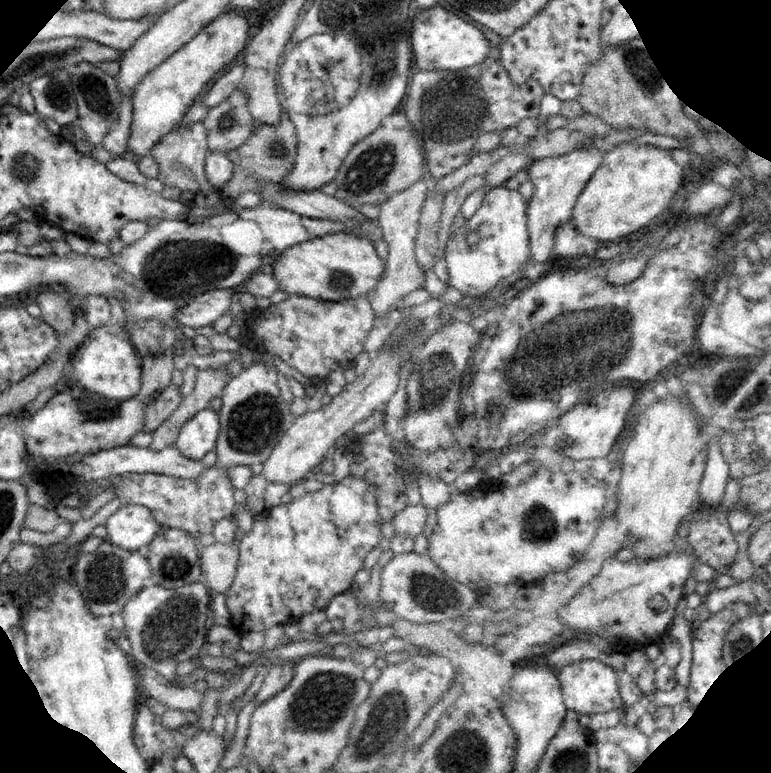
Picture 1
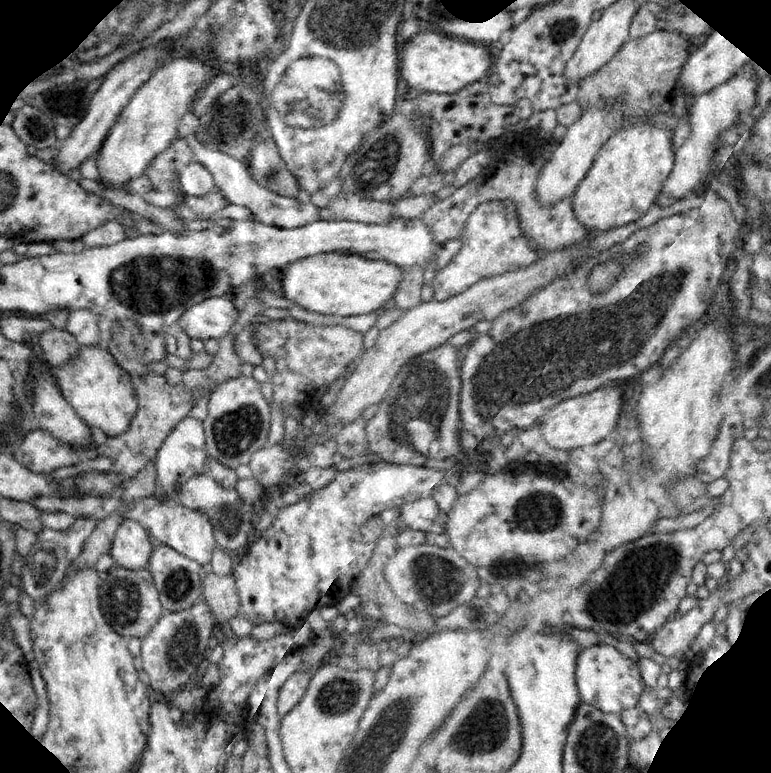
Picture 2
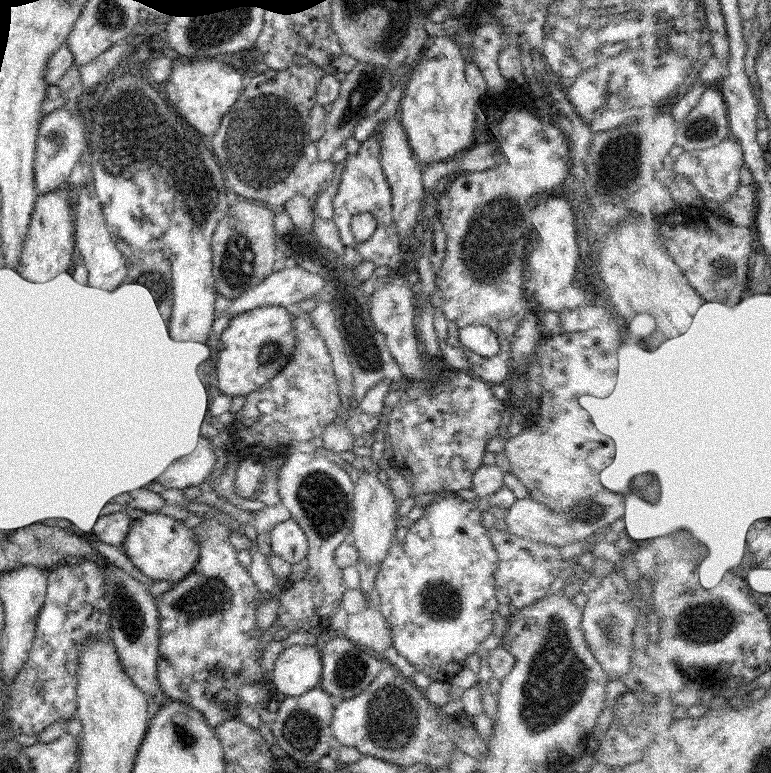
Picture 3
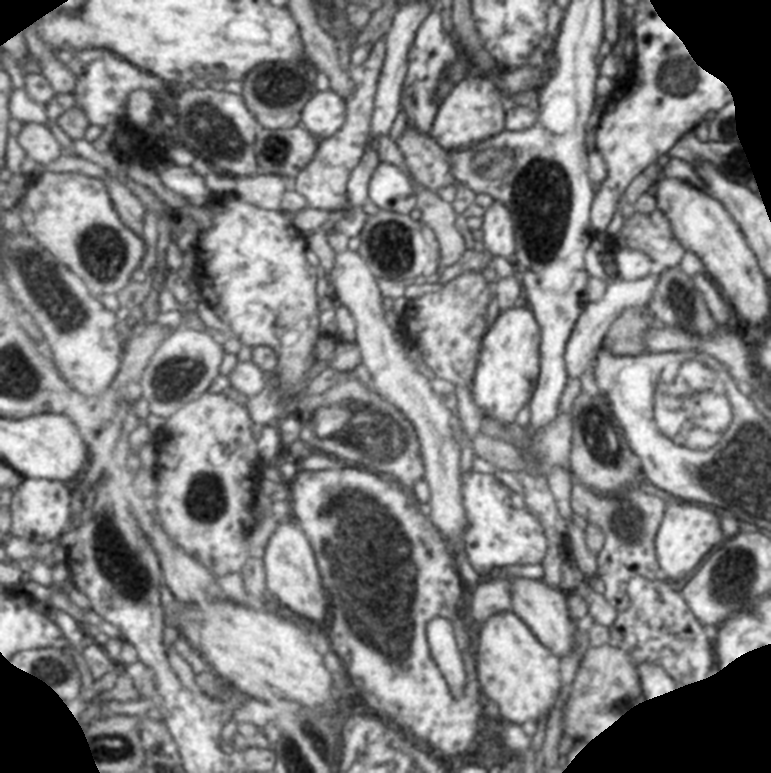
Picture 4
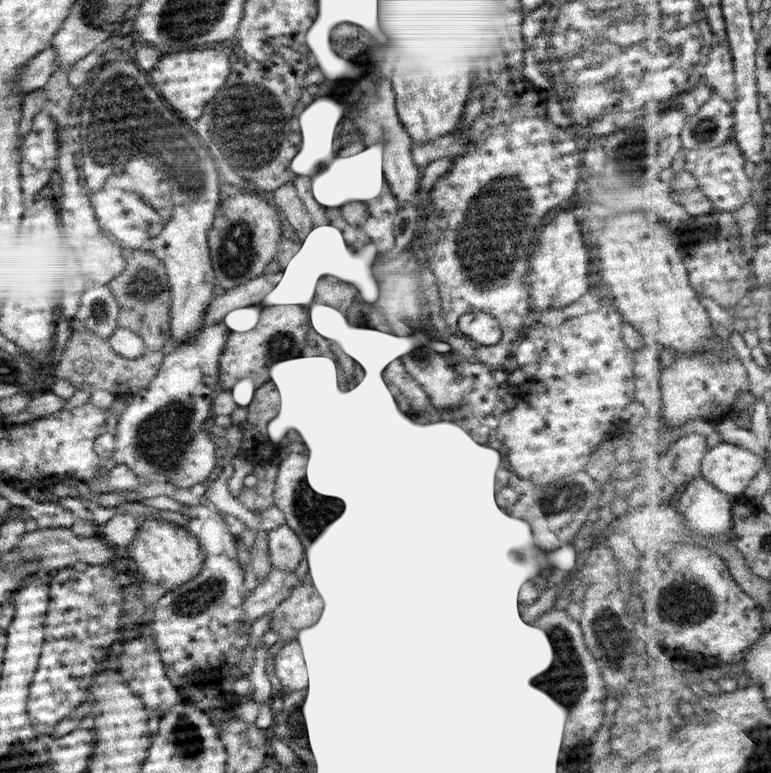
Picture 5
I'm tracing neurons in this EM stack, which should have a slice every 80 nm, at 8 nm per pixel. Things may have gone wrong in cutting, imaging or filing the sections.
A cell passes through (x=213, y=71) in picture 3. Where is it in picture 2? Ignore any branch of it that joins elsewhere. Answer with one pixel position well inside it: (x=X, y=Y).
(x=434, y=64)

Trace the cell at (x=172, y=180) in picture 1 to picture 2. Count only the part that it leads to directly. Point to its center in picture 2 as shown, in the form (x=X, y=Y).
(x=163, y=172)

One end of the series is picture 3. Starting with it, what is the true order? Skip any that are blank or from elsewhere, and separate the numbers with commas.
3, 5, 1, 4, 2

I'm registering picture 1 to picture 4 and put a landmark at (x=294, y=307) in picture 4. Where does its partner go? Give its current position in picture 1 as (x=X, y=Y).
(x=334, y=506)

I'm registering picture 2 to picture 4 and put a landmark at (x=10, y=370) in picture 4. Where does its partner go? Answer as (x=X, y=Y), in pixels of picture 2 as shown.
(x=480, y=732)

